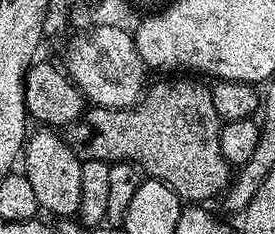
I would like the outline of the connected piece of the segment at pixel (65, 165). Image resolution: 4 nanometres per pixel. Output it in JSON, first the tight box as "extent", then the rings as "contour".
{"extent":[22,129,82,217],"contour":[[[36,129],[27,136],[22,152],[25,175],[34,188],[37,205],[41,212],[49,211],[55,217],[72,217],[80,210],[82,201],[81,159],[70,149],[63,134],[52,129]]]}

